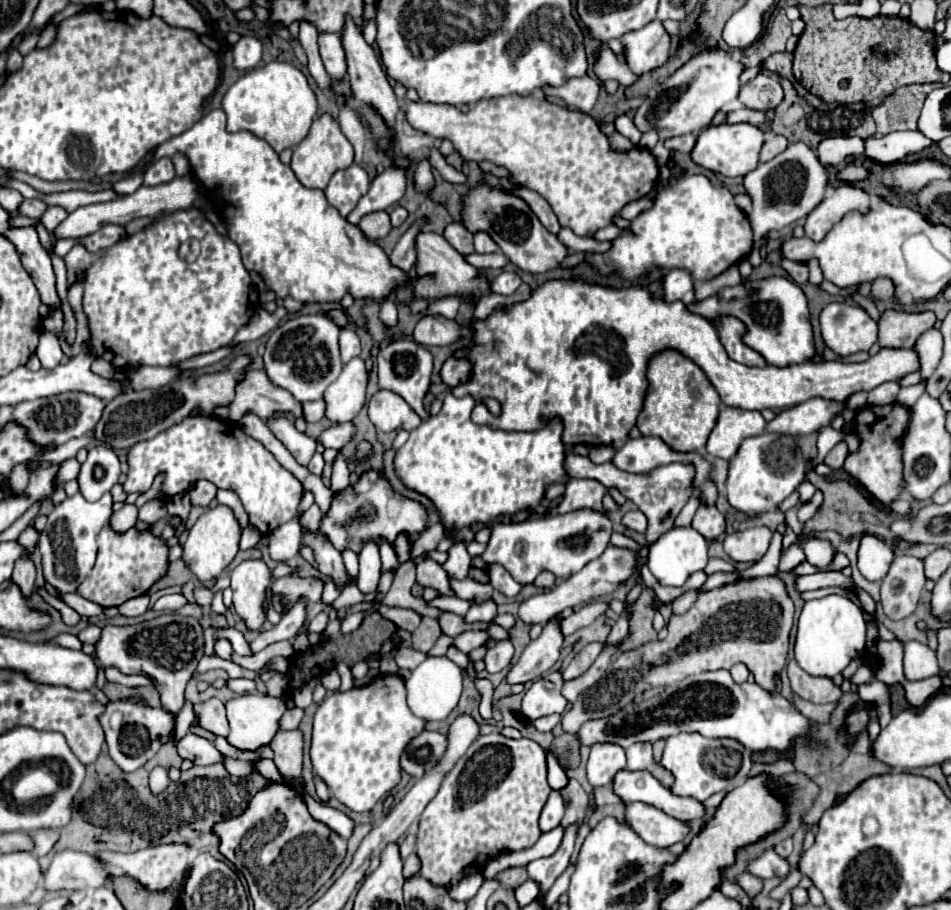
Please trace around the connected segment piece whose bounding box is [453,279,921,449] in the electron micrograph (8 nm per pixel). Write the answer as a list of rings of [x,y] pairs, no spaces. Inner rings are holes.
[[[581,279],[547,281],[533,291],[531,299],[507,305],[509,313],[505,313],[505,317],[489,315],[487,321],[473,323],[477,329],[477,341],[457,353],[457,357],[473,357],[473,377],[465,385],[453,389],[453,393],[457,393],[457,397],[473,395],[479,401],[473,411],[475,423],[489,423],[503,431],[537,431],[549,417],[559,415],[565,425],[565,443],[585,443],[591,447],[613,445],[619,449],[627,441],[627,433],[635,425],[637,413],[641,411],[647,389],[645,365],[657,349],[677,349],[695,361],[705,371],[725,405],[759,411],[789,409],[813,397],[847,401],[847,397],[857,391],[871,391],[887,381],[899,383],[905,375],[921,369],[919,355],[909,349],[881,349],[863,363],[825,361],[813,365],[793,365],[793,369],[777,369],[775,365],[767,365],[765,369],[737,365],[737,361],[729,361],[729,357],[725,357],[725,349],[721,349],[717,333],[713,333],[713,327],[705,321],[705,317],[689,313],[681,301],[649,301],[649,289],[657,289],[657,281],[649,287],[635,285],[629,289],[589,285]],[[485,397],[493,397],[503,405],[501,417],[493,417],[485,409],[481,403]]]

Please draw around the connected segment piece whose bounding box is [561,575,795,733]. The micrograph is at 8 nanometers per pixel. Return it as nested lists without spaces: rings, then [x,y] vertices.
[[[777,575],[741,579],[733,585],[701,593],[687,613],[671,615],[667,621],[669,633],[663,641],[655,639],[639,649],[623,651],[609,665],[603,679],[589,687],[573,707],[563,713],[563,731],[577,733],[585,721],[617,713],[617,709],[623,709],[629,701],[651,687],[663,687],[699,671],[731,669],[735,663],[745,663],[759,685],[775,691],[773,675],[781,673],[787,661],[793,611],[793,599]]]

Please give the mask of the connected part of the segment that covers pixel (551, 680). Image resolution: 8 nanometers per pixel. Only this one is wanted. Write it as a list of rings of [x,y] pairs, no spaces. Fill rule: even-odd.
[[[549,673],[547,677],[535,681],[531,689],[523,695],[523,713],[529,719],[545,717],[551,713],[563,713],[567,707],[567,701],[561,697],[563,679],[561,673]]]

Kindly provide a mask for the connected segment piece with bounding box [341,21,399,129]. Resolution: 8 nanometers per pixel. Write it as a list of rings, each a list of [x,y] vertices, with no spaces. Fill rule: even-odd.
[[[347,21],[347,27],[343,31],[341,41],[343,41],[345,53],[349,57],[349,89],[351,89],[351,95],[357,101],[369,103],[381,115],[385,125],[389,129],[395,129],[395,119],[397,119],[397,113],[399,113],[399,101],[397,101],[397,97],[393,93],[393,87],[389,85],[389,81],[387,81],[387,77],[381,69],[381,63],[379,63],[373,47],[365,43],[365,39],[361,37],[361,33],[357,31],[357,27],[351,21]]]

